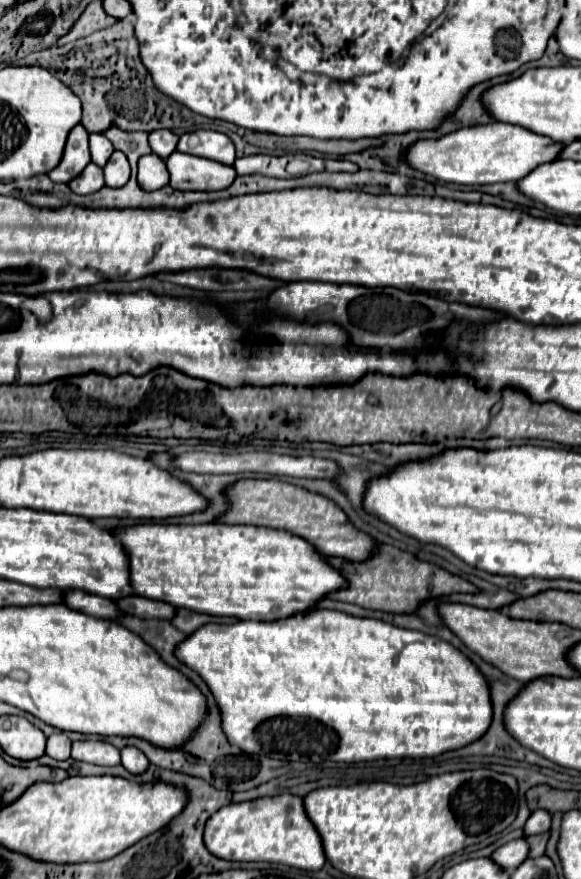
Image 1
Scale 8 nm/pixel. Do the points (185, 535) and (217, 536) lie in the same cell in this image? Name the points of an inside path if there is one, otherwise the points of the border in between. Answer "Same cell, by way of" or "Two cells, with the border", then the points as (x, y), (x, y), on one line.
Same cell, by way of (185, 532)

